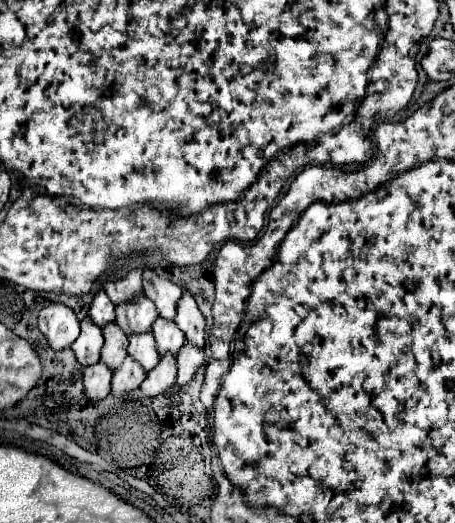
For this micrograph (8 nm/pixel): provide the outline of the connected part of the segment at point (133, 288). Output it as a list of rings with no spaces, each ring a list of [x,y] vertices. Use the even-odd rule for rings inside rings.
[[[140,268],[130,270],[130,272],[126,274],[126,278],[122,278],[122,280],[108,280],[108,282],[104,284],[104,290],[106,290],[108,298],[110,298],[116,306],[134,300],[136,296],[142,294],[142,270],[140,270]]]

